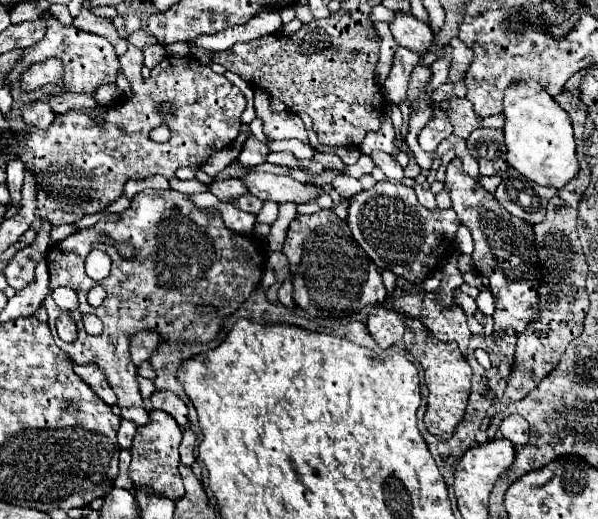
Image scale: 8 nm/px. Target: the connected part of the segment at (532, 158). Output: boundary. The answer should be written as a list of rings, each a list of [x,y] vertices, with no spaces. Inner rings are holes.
[[[534,81],[512,83],[504,93],[504,135],[508,147],[508,165],[538,185],[562,189],[572,181],[580,167],[570,115]]]

